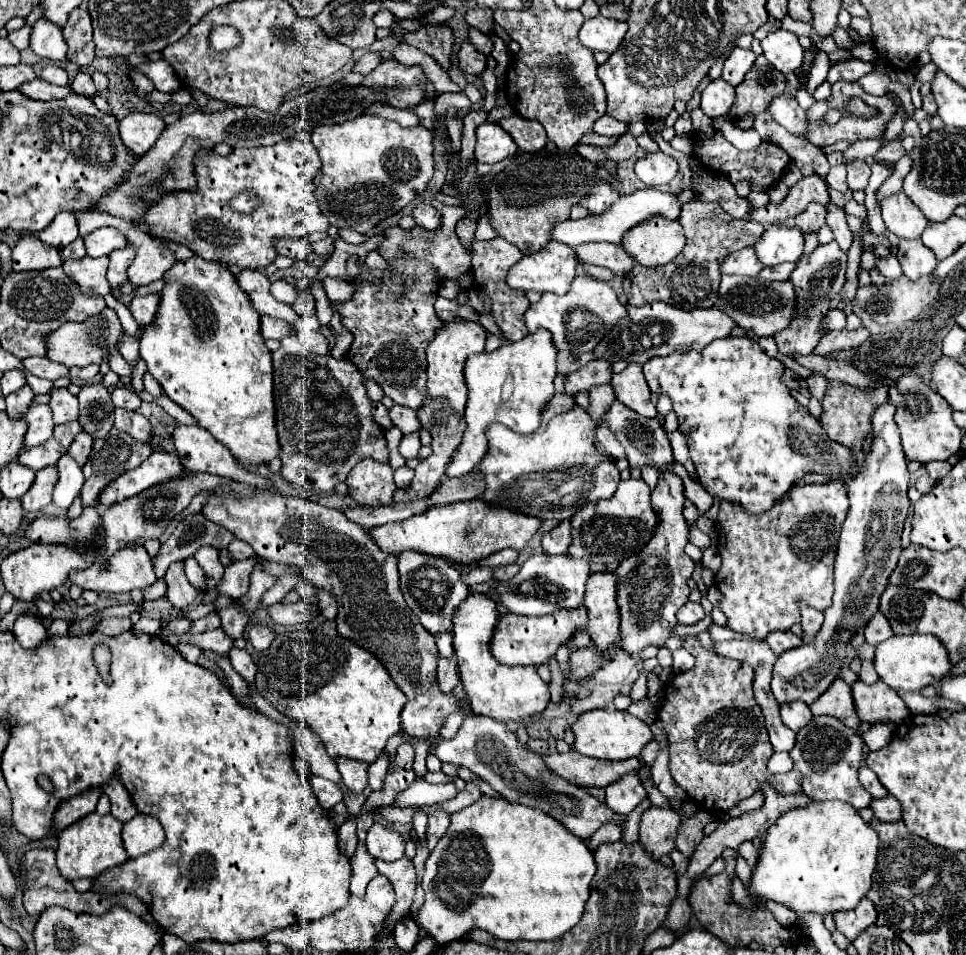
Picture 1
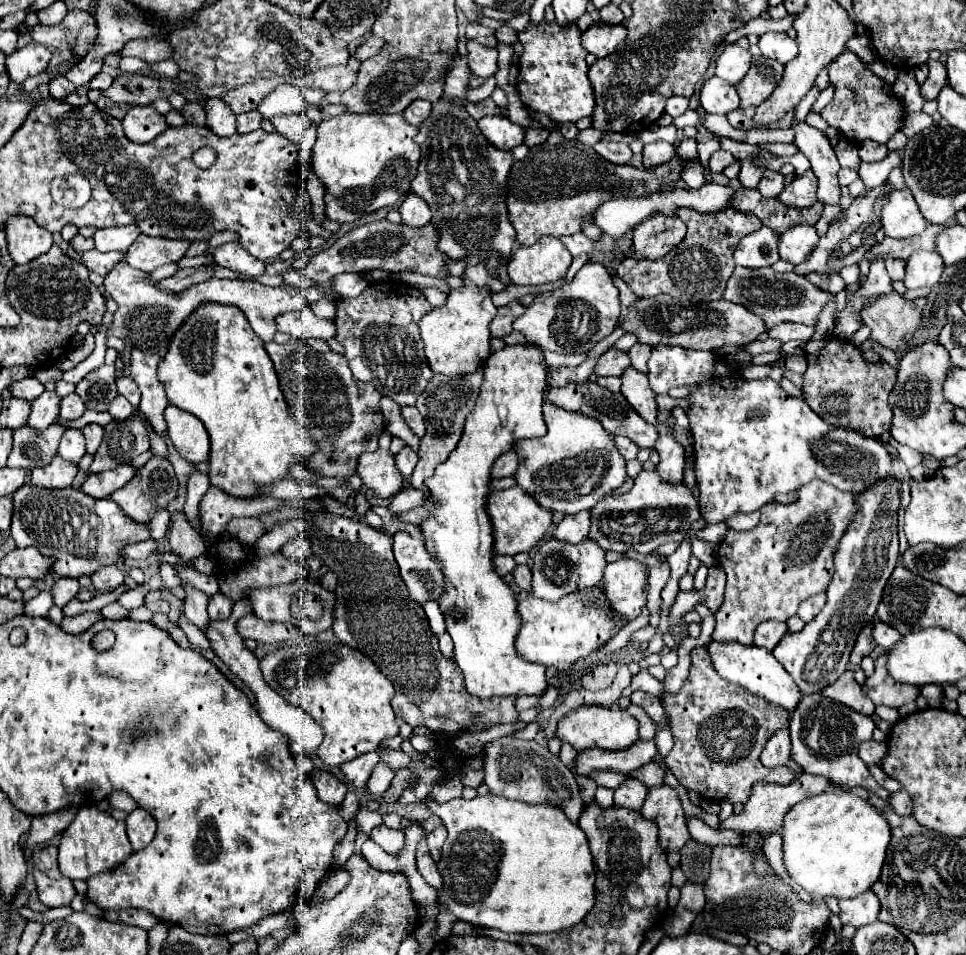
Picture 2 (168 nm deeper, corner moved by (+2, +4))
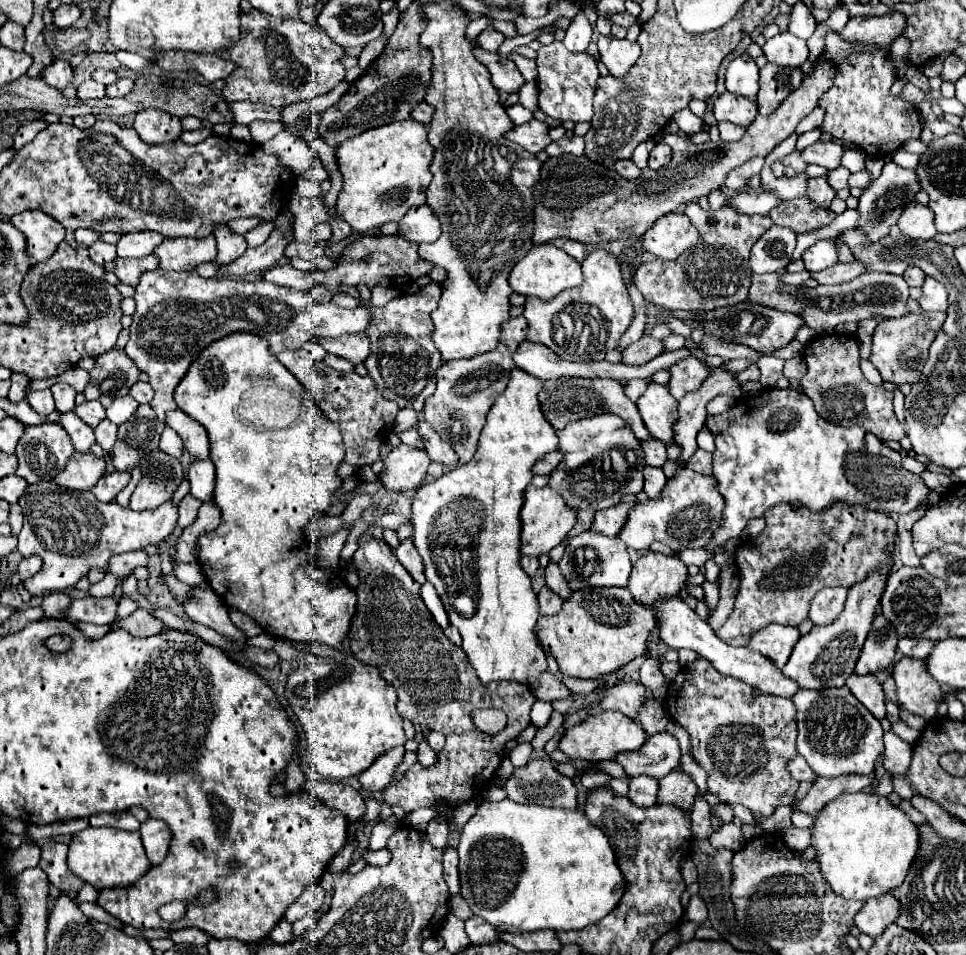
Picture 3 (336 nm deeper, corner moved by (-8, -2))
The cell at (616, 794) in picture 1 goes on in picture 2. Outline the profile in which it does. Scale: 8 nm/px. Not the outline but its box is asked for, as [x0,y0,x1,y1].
[615,779,647,811]

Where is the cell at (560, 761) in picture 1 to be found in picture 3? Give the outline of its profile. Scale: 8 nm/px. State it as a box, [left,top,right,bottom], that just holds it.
[615,731,681,779]

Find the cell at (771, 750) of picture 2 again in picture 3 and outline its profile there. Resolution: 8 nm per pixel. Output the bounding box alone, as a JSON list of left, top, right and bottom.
[787,755,815,781]

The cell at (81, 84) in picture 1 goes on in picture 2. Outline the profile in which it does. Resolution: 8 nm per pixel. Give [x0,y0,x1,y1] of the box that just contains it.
[63,85,89,107]

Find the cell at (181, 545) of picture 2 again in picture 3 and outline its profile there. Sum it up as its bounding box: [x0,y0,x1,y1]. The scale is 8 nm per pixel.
[177,493,201,529]

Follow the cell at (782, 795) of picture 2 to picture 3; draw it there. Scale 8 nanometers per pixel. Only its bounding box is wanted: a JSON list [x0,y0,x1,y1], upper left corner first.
[793,775,873,815]

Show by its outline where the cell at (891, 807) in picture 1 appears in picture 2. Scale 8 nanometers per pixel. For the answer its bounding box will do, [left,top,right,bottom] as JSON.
[889,789,913,817]

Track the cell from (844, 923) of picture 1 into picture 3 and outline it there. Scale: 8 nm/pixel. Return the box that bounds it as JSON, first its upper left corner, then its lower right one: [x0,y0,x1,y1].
[855,895,899,937]

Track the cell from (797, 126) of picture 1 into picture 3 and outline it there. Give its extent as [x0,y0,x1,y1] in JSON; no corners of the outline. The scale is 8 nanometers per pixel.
[827,167,849,191]

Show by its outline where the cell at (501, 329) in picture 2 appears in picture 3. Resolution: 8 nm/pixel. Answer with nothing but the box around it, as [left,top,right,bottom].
[423,317,528,465]

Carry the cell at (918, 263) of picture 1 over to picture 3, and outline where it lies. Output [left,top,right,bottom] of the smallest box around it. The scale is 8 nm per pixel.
[919,277,947,311]

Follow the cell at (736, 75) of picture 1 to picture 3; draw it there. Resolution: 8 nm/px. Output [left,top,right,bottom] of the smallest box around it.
[725,53,759,97]

